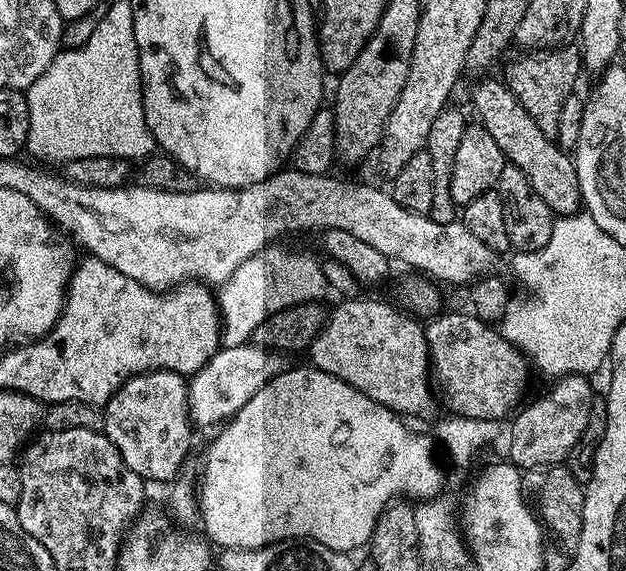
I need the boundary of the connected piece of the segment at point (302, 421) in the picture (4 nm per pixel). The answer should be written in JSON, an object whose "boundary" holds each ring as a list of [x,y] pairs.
{"boundary":[[[290,367],[275,379],[271,379],[247,403],[240,411],[229,418],[220,426],[217,438],[209,445],[205,453],[203,464],[200,466],[199,500],[200,500],[200,524],[205,524],[204,536],[214,546],[221,549],[262,549],[264,545],[274,545],[277,541],[290,539],[304,539],[318,541],[323,547],[331,547],[340,553],[352,554],[353,549],[368,546],[369,540],[377,526],[377,520],[381,518],[382,511],[388,505],[394,504],[395,499],[426,499],[434,498],[442,492],[441,489],[441,465],[433,454],[434,438],[424,437],[421,433],[412,433],[404,425],[402,418],[381,405],[375,399],[371,399],[363,391],[351,387],[343,379],[335,375],[327,375],[327,371],[306,367],[296,369]]]}

